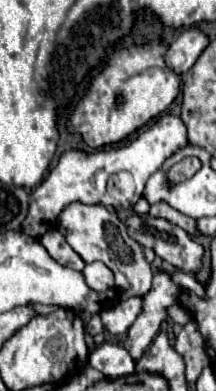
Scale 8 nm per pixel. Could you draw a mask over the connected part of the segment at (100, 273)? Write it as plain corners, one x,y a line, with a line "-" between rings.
92,262
92,264
86,264
86,268
82,270
84,278
86,278
86,284
96,290
96,292
106,292
114,286
114,274
112,270
102,264
102,262

